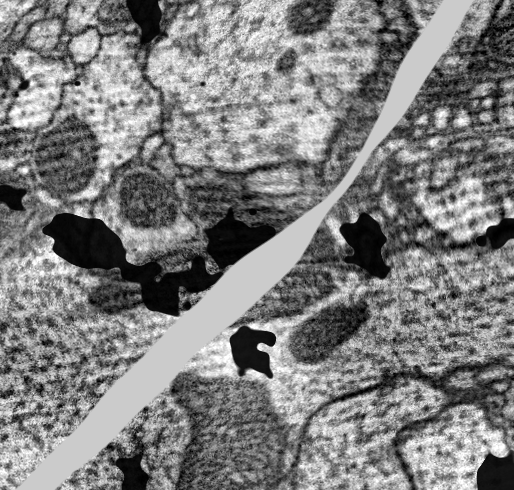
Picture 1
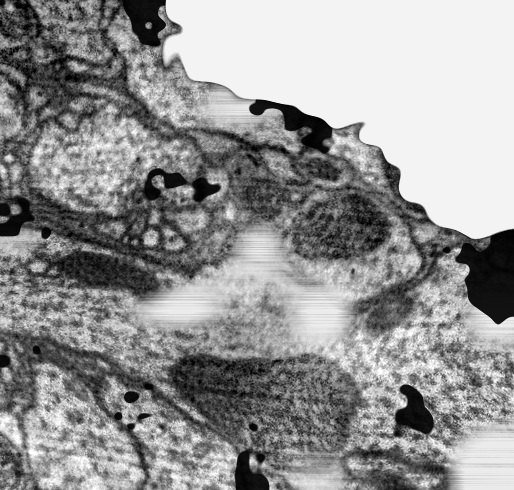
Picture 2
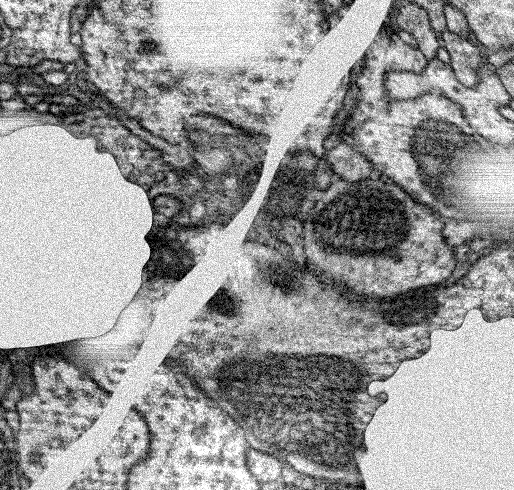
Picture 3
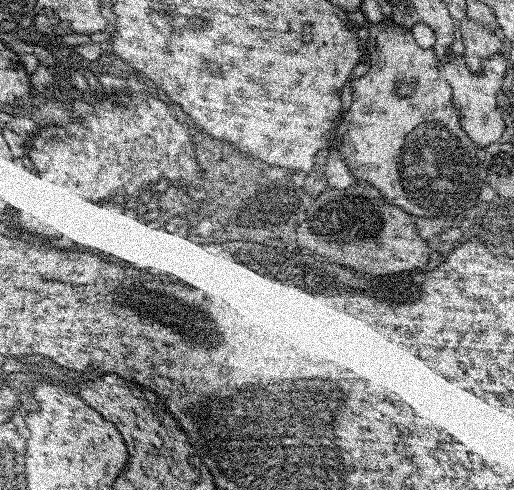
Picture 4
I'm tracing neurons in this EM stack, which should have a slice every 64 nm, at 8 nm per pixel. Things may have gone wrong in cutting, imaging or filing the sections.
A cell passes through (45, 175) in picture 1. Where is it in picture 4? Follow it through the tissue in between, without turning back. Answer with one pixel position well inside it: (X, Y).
(440, 181)

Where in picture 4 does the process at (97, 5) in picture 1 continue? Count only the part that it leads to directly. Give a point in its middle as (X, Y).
(409, 6)

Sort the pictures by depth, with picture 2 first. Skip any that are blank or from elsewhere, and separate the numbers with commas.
2, 3, 4, 1

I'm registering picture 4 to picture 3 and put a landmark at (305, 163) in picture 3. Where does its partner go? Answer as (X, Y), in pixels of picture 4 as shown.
(293, 177)

